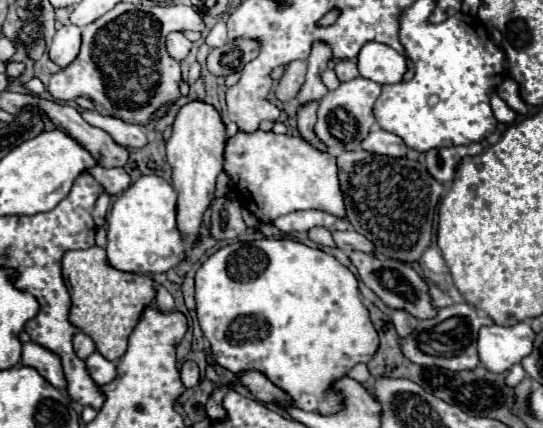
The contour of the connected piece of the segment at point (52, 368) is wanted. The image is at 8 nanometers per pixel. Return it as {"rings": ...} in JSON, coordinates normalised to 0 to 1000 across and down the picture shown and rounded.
{"rings":[[[44,801],[41,811],[41,853],[63,857],[77,881],[85,881],[99,904],[110,914],[122,909],[122,881],[114,867],[110,834],[96,825],[92,815],[70,806],[70,801]]]}

